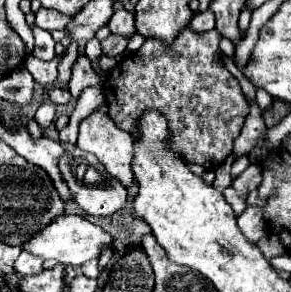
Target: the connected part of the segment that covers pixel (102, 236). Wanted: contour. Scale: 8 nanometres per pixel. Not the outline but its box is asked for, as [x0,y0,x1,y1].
[26,215,118,267]

